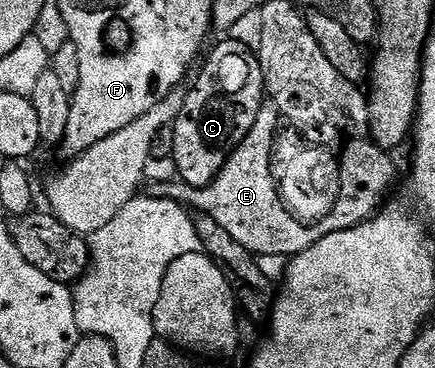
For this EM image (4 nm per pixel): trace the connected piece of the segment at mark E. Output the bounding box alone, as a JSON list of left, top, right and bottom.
[179,103,397,259]

